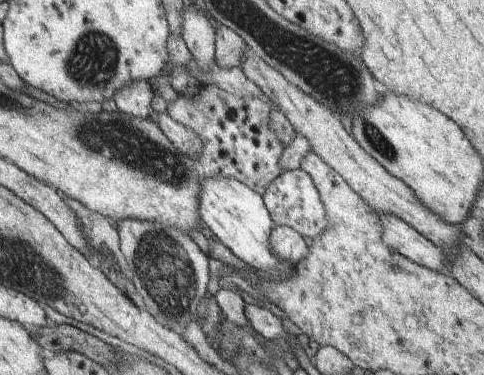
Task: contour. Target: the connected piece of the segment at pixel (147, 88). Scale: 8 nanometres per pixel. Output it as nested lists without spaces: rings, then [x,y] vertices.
[[[135,82],[117,92],[114,101],[121,112],[133,118],[154,120],[151,99],[155,93],[149,82]]]

